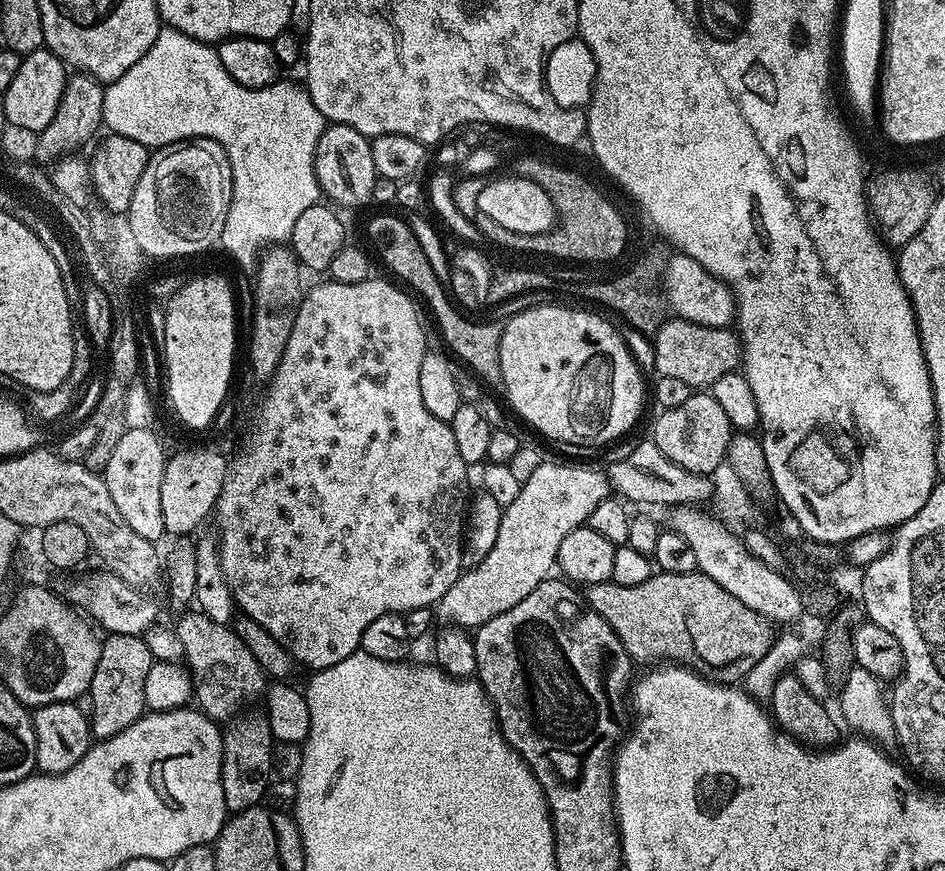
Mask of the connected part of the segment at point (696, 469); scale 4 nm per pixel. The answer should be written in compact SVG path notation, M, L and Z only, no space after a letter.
M696 390L682 406L665 408L659 413L661 416L652 424L650 439L653 444L670 458L682 470L690 470L694 474L712 476L719 470L720 464L725 463L728 447L734 435L730 418L722 411L722 406L714 402L714 398L707 391Z

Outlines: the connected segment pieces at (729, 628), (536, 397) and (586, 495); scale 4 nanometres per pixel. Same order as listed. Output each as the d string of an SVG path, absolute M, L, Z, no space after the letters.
M699 570L690 574L657 571L639 586L618 586L609 582L593 584L587 592L588 607L608 623L614 634L618 634L629 658L637 665L664 660L660 662L671 662L713 682L732 686L750 674L751 668L766 655L774 641L773 621L750 610L750 606L742 606L742 602L738 602L738 598L734 598L730 590L718 586L718 582Z
M540 304L537 308L528 308L525 312L510 317L508 325L505 323L500 333L500 365L503 372L502 389L504 388L505 394L508 395L513 410L526 423L533 424L542 435L549 436L552 440L561 440L564 444L585 444L588 448L594 447L595 444L608 444L611 440L626 435L635 426L636 419L644 408L645 377L636 364L635 358L631 356L625 337L620 332L616 333L616 328L610 321L603 320L592 312L579 312L576 308L563 308L560 304Z
M550 458L545 459L538 466L538 470L521 483L518 498L514 498L514 502L510 502L504 508L502 522L498 526L498 542L494 542L494 550L490 550L490 554L486 554L486 558L482 558L478 566L461 571L459 579L436 606L437 619L474 630L498 614L510 610L518 602L522 602L534 587L553 575L562 538L566 538L570 530L587 525L590 514L594 514L598 502L609 499L609 496L610 481L603 471L583 468L580 464L555 464Z

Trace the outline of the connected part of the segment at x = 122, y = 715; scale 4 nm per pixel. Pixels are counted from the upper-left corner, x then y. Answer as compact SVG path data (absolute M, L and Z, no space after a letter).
M107 635L101 643L98 669L91 678L88 695L92 702L89 729L95 739L104 739L120 733L145 713L145 684L154 662L148 646L137 635Z

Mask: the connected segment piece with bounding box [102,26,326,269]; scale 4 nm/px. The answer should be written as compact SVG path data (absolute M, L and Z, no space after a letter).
M167 26L161 27L158 38L154 38L154 46L150 46L150 50L146 50L146 54L142 54L142 58L138 58L138 62L134 62L134 66L130 66L130 70L126 70L126 74L122 74L122 78L118 78L113 84L105 87L102 114L104 115L103 127L108 128L109 133L122 138L134 138L134 142L142 142L142 146L146 146L150 150L165 148L168 144L176 144L180 140L190 140L197 136L218 142L218 146L222 146L222 150L226 150L226 158L232 167L232 207L226 214L226 226L222 226L219 247L225 248L244 268L250 267L249 269L251 269L257 263L258 253L265 246L271 245L273 242L287 241L294 230L294 222L298 222L298 217L305 210L310 210L310 206L321 203L322 193L316 177L314 158L316 157L316 147L326 127L326 121L324 115L318 110L318 106L314 106L307 87L303 83L291 84L287 78L277 80L268 88L242 86L238 82L234 82L234 78L230 78L230 74L226 74L226 66L222 66L220 53L213 45L204 44L178 30Z

